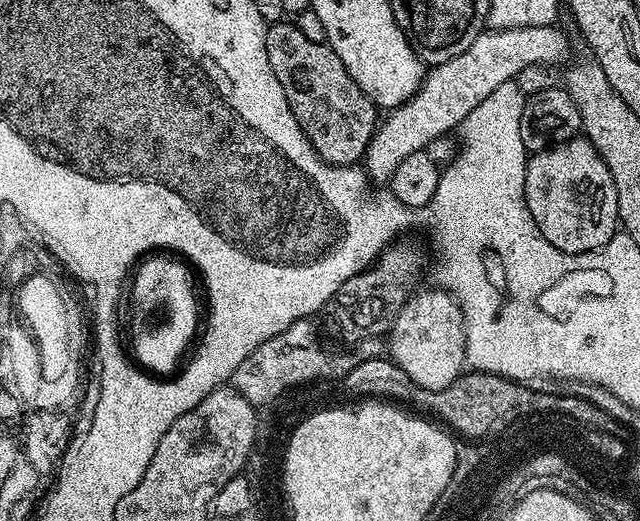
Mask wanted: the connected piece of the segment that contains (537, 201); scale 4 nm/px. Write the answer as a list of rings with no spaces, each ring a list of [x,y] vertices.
[[[582,135],[528,156],[525,171],[525,203],[541,235],[545,235],[545,239],[549,239],[549,243],[553,243],[553,247],[557,247],[563,253],[588,253],[599,249],[605,243],[609,243],[609,239],[615,236],[620,228],[617,187],[613,187],[613,175],[609,175],[605,159],[601,159],[591,142]]]

